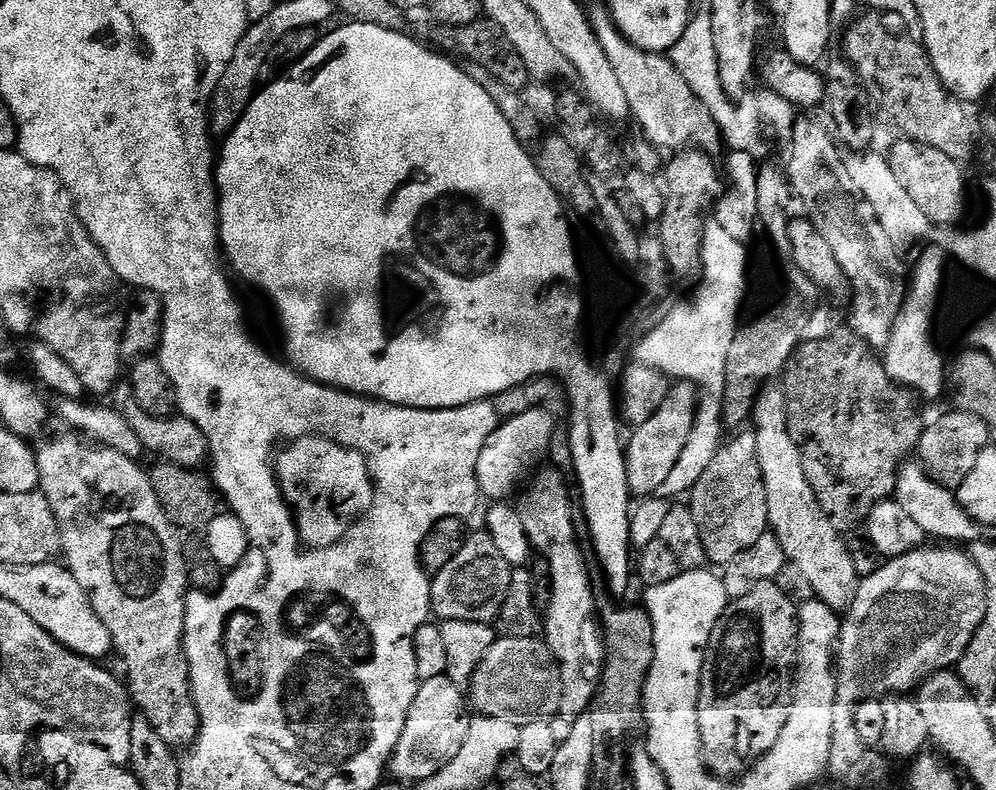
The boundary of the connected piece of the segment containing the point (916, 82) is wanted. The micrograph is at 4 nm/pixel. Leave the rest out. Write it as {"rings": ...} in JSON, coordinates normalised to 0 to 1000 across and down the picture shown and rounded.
{"rings":[[[860,19],[851,32],[846,42],[845,66],[867,106],[872,128],[883,141],[885,137],[908,166],[905,168],[911,176],[946,190],[946,194],[963,205],[974,201],[980,187],[981,163],[977,148],[975,152],[968,138],[971,137],[969,128],[957,122],[944,103],[927,54],[908,43],[899,46],[884,27],[887,24],[883,19],[871,19],[876,20]]]}

